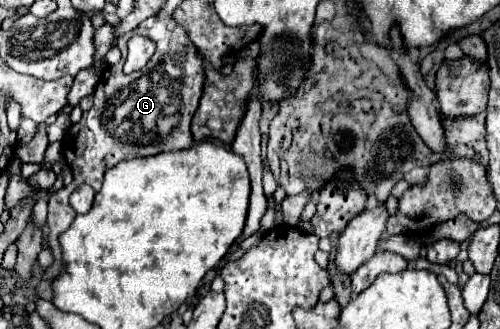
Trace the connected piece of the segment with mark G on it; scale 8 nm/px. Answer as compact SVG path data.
M147 18L133 30L133 34L145 34L157 44L157 52L149 64L131 76L123 74L123 62L109 66L95 88L93 108L83 112L77 126L71 126L61 140L61 144L67 144L63 146L63 158L73 172L73 182L57 190L49 200L47 246L51 248L53 264L41 274L43 280L53 280L63 270L57 238L63 230L67 230L67 226L71 226L75 218L75 212L69 210L69 194L79 184L89 184L93 190L99 190L105 170L113 168L121 160L155 156L161 152L185 150L193 146L191 118L197 110L205 82L203 60L197 54L197 48L189 40L187 30L177 22L173 22L169 28L153 28L153 22Z

